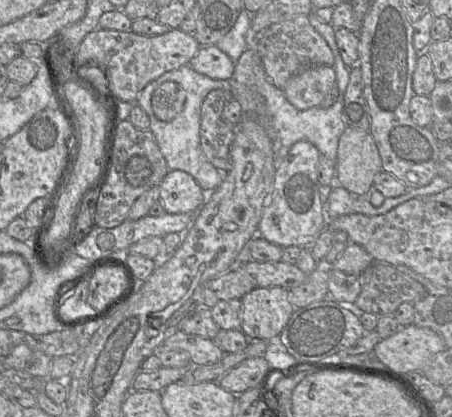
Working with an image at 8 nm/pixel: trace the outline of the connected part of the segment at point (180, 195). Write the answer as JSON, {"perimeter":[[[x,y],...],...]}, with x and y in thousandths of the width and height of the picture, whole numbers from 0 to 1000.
{"perimeter":[[[374,408],[354,441],[354,480],[372,513],[431,513],[458,470],[434,432],[400,408]]]}

